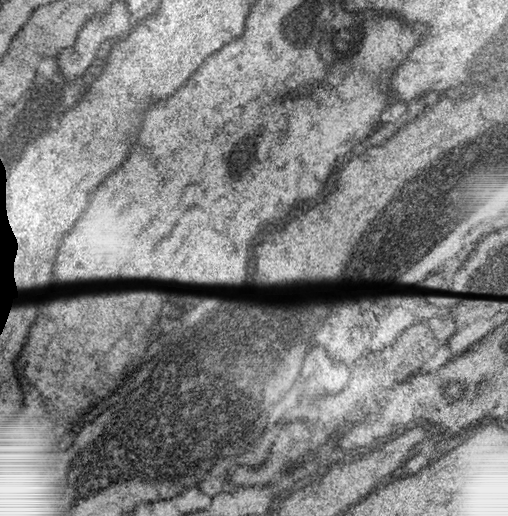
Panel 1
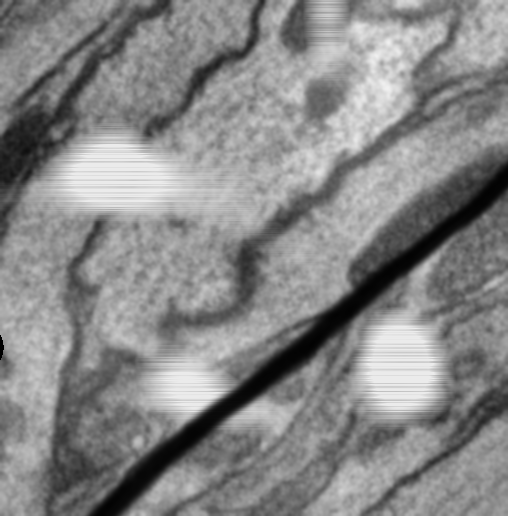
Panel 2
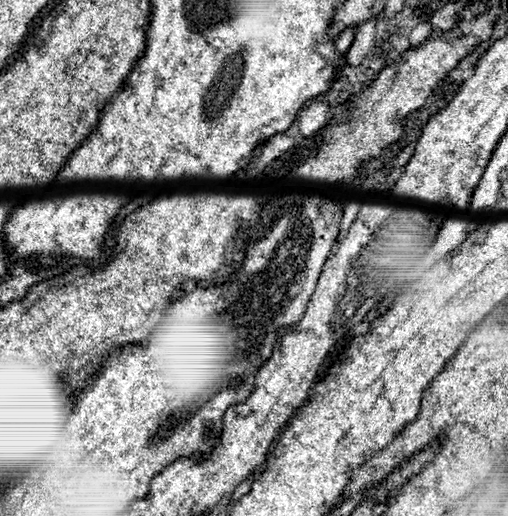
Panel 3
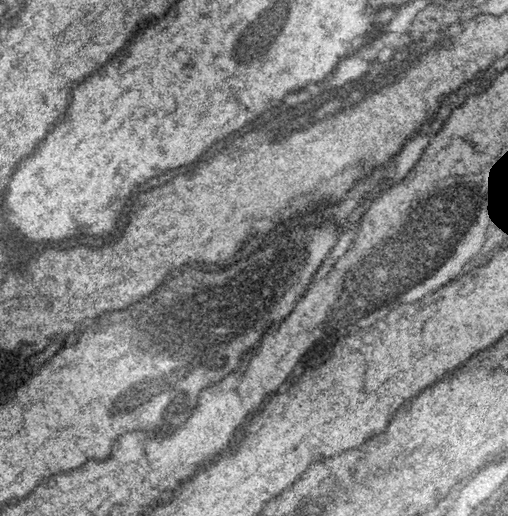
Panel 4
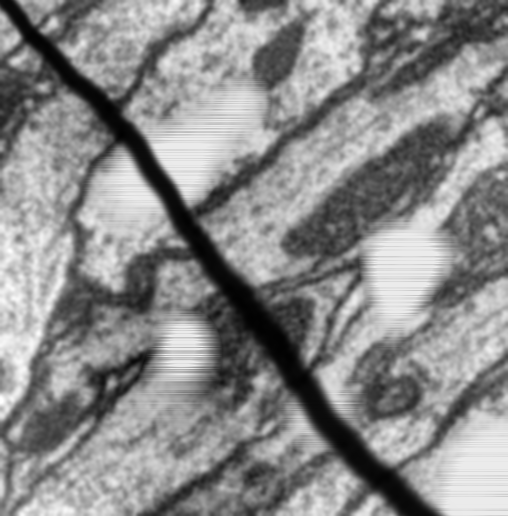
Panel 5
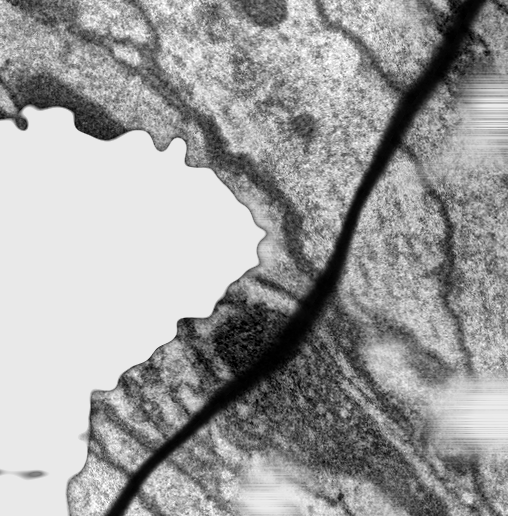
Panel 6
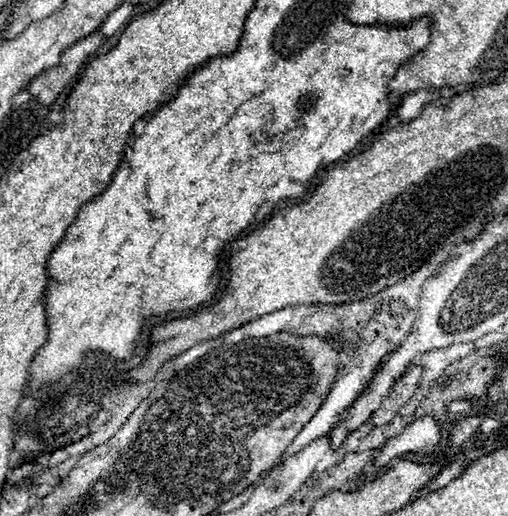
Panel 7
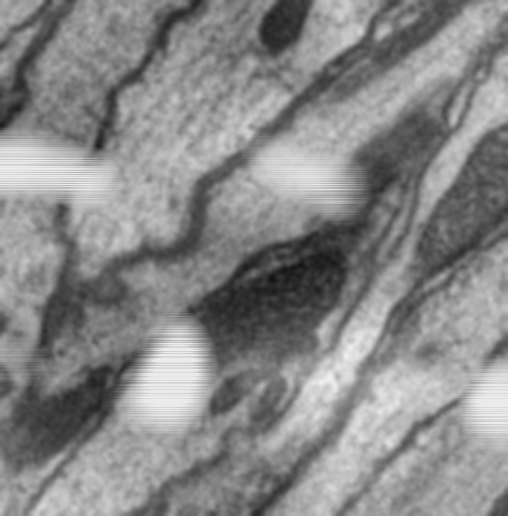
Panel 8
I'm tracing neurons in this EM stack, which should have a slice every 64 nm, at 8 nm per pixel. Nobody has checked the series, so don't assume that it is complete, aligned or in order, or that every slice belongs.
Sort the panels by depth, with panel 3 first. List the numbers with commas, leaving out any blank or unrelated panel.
3, 4, 8, 5, 2, 7, 6, 1

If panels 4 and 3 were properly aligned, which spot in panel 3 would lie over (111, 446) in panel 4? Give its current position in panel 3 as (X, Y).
(151, 485)

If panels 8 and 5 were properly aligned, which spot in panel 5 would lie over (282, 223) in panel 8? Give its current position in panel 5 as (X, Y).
(252, 267)

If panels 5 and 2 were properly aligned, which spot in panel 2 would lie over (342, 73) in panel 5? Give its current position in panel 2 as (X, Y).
(398, 111)

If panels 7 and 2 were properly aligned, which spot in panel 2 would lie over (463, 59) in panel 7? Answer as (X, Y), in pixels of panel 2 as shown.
(487, 58)

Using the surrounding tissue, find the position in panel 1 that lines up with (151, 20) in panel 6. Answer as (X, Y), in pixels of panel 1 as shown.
(401, 60)

